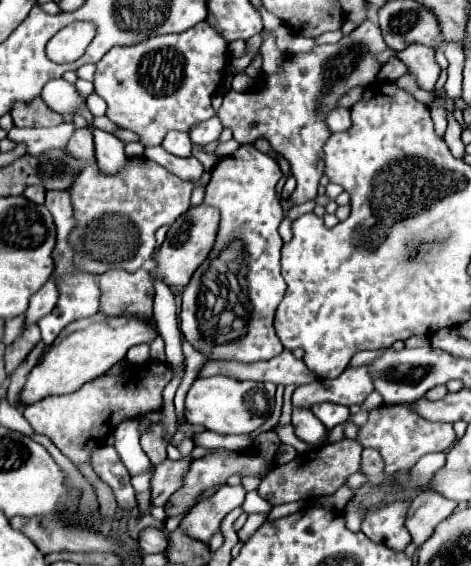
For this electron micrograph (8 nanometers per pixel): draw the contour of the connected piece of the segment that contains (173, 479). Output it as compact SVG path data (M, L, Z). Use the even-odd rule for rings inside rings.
M185 437L179 445L181 451L181 459L179 461L171 461L165 459L161 465L155 467L153 477L151 477L151 505L165 505L169 501L169 497L183 487L183 477L187 473L187 467L191 465L191 451L193 451L193 443L189 437Z

